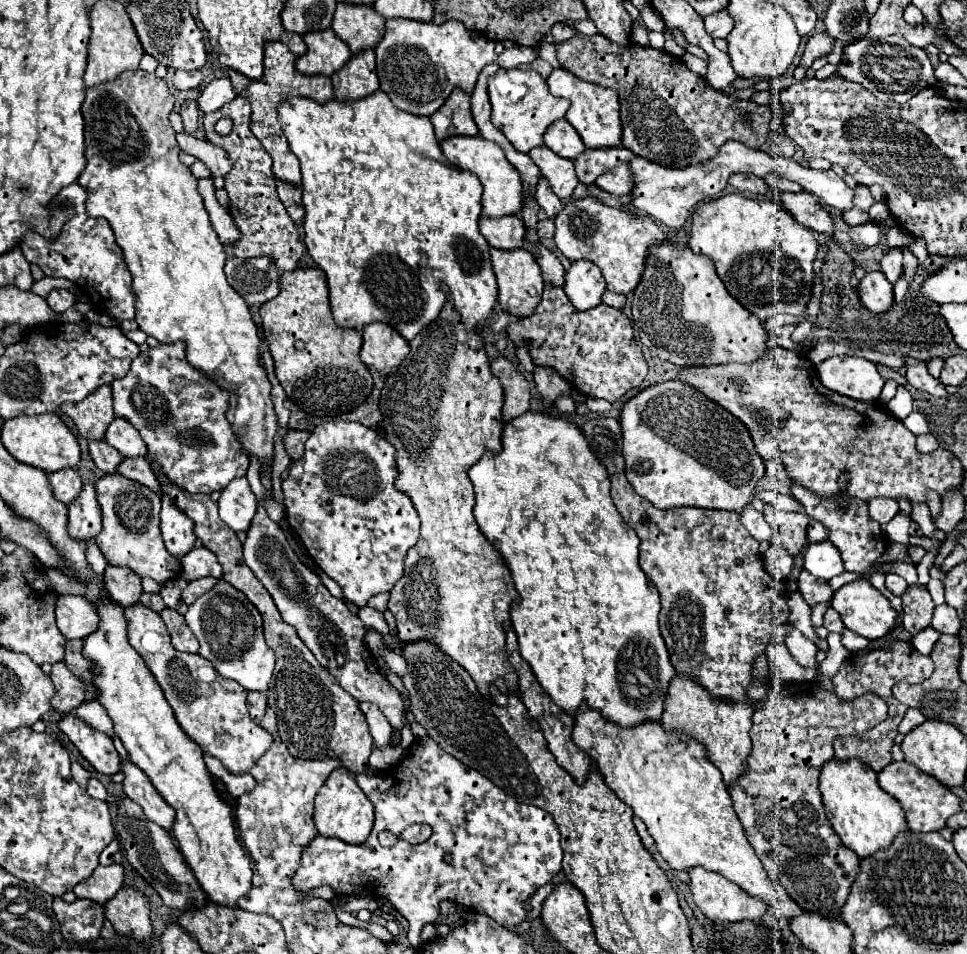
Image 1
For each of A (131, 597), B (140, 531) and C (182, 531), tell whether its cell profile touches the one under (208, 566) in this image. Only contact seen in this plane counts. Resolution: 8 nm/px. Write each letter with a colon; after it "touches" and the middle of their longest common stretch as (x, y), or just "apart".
A: apart
B: touches (181, 566)
C: touches (187, 553)

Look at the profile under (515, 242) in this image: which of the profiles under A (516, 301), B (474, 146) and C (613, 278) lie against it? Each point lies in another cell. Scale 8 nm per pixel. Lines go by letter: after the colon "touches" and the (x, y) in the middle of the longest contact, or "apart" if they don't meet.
A: touches (505, 249)
B: touches (499, 217)
C: apart

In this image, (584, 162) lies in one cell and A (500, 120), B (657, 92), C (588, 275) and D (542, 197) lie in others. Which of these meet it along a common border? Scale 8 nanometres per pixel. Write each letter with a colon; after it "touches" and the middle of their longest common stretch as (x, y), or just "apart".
A: apart
B: touches (629, 149)
C: apart
D: apart

